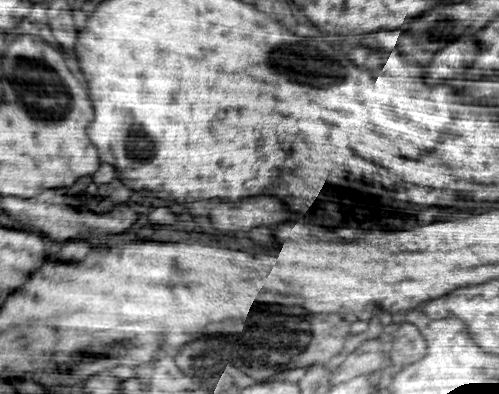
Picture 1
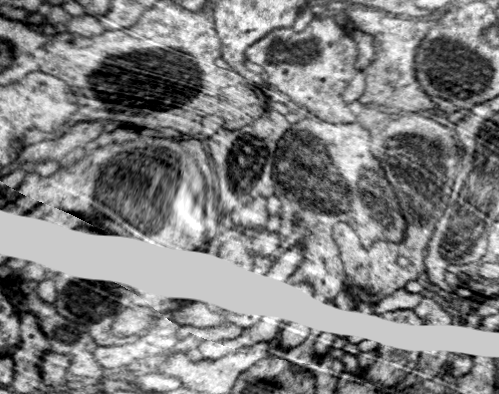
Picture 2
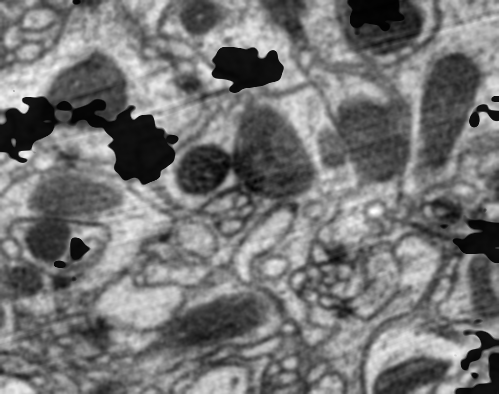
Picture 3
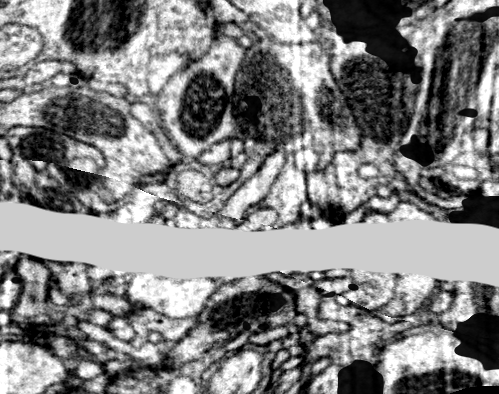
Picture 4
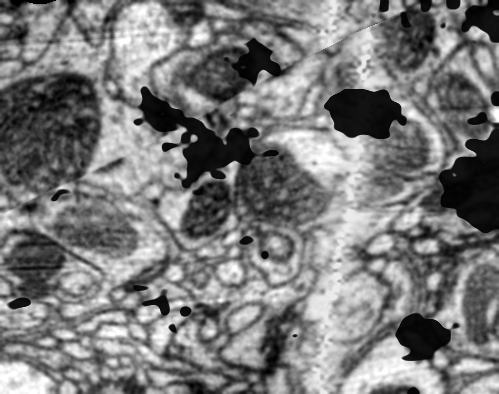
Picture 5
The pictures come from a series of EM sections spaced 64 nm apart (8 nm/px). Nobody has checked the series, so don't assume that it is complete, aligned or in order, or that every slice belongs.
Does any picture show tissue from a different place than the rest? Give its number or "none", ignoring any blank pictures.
1

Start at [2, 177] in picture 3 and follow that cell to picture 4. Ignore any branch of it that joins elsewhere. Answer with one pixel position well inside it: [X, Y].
[7, 96]

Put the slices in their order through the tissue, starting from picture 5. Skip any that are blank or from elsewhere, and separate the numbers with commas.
5, 2, 4, 3

